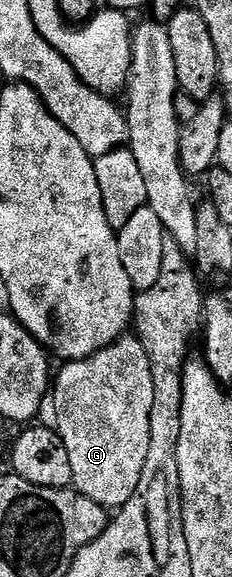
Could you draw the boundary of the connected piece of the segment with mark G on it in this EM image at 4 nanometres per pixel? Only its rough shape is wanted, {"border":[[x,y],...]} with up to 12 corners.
{"border":[[134,333],[57,372],[73,490],[107,509],[148,461],[152,369]]}

